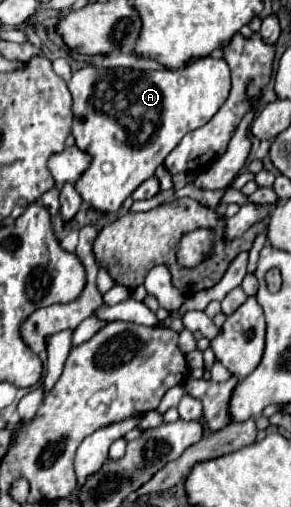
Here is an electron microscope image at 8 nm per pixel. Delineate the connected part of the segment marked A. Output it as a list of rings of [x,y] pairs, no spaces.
[[[203,57],[187,69],[175,71],[141,71],[129,67],[103,69],[103,67],[83,67],[73,73],[67,83],[73,95],[73,137],[81,151],[93,155],[93,163],[75,183],[77,191],[85,201],[91,201],[97,211],[117,211],[123,201],[149,179],[173,147],[193,129],[203,127],[227,101],[231,91],[229,65],[223,59]]]

